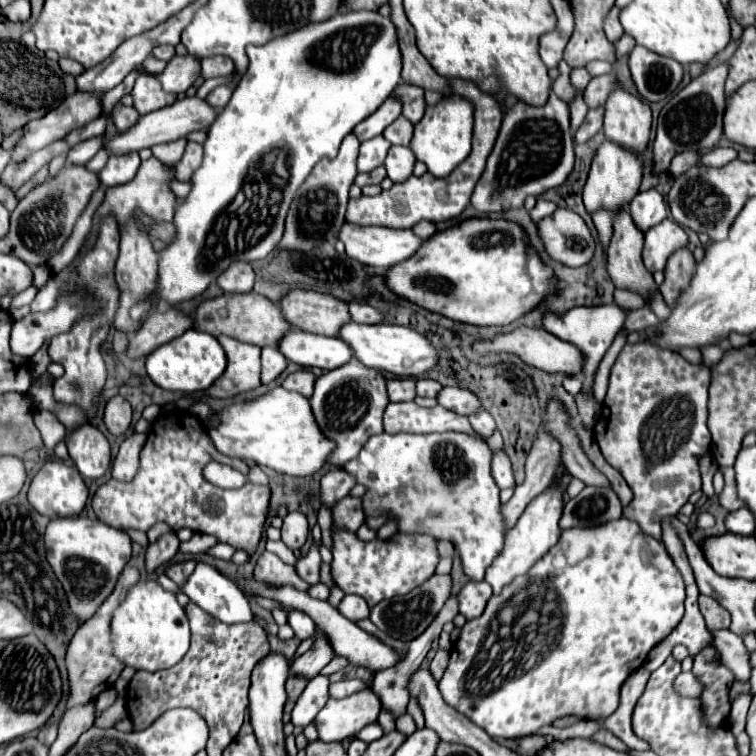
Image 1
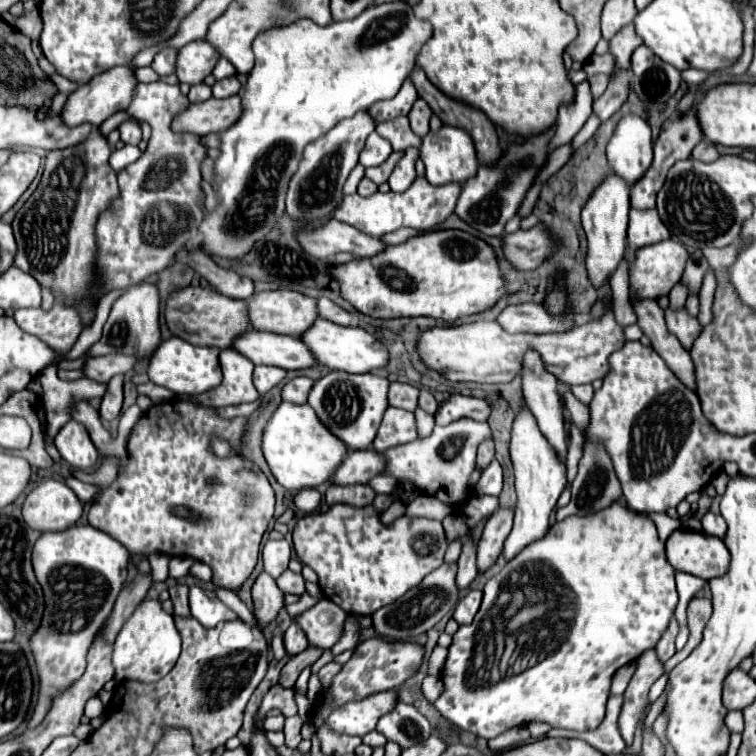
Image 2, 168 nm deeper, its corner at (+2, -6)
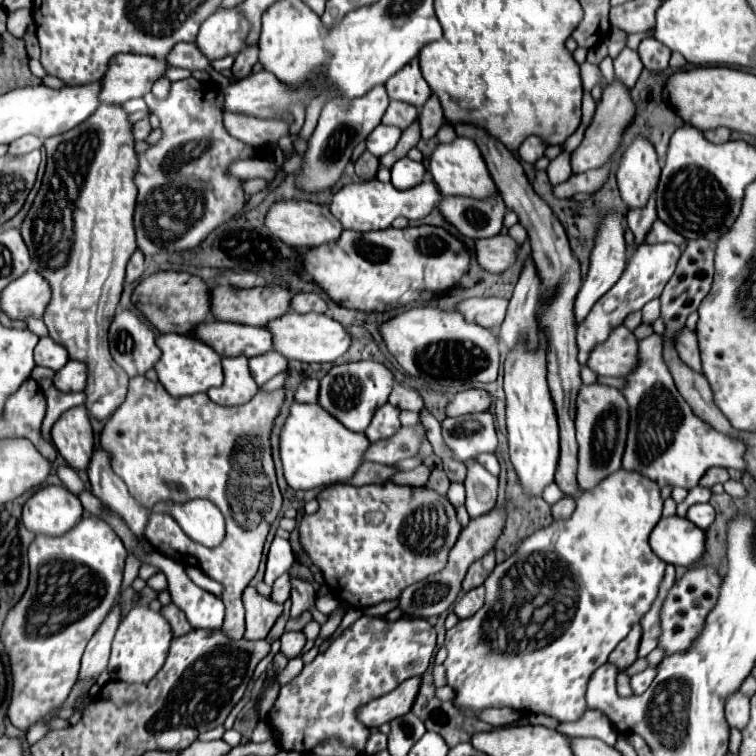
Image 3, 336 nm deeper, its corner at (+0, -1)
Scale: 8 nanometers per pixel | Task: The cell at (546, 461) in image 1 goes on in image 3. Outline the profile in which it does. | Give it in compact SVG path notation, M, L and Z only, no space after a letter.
M489 552L481 560L473 562L465 580L463 580L463 592L469 592L469 590L481 586L485 582L485 578L493 572L493 568L495 568L495 554L493 552Z

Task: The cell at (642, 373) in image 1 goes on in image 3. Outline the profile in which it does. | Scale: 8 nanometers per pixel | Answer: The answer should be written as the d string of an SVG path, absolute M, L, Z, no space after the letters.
M651 334L649 338L639 342L639 370L627 376L627 384L625 388L621 388L623 396L629 402L631 414L623 468L635 470L655 480L659 486L671 484L687 490L695 488L701 476L713 466L745 470L743 442L719 434L711 426L701 422L679 394L663 360L663 344L659 342L659 338L659 334Z

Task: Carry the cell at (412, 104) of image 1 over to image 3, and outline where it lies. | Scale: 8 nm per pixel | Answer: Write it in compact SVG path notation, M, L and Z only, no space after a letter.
M431 94L431 98L423 104L421 112L419 112L419 120L421 120L421 136L425 140L433 138L439 130L439 126L443 124L443 108L439 104L439 100L435 98L435 94Z

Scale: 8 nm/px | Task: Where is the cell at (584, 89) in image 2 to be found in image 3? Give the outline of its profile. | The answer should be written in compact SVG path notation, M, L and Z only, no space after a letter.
M529 136L529 138L521 144L521 148L519 148L519 158L521 158L523 162L533 164L533 162L537 162L537 160L543 156L545 148L547 148L547 146L545 146L543 142L539 142L537 136Z

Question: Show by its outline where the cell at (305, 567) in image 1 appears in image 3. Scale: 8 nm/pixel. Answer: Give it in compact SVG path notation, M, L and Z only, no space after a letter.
M283 574L281 578L277 578L275 580L275 584L273 584L273 590L271 590L271 600L273 602L279 602L279 604L283 604L287 598L289 598L289 588L291 588L291 584L289 584L289 576L287 574Z

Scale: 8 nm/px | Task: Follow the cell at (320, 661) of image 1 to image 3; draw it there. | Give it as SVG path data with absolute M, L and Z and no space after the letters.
M291 576L291 600L293 600L293 608L291 608L291 616L299 616L301 612L305 612L309 606L315 606L315 596L313 596L313 586L297 576Z

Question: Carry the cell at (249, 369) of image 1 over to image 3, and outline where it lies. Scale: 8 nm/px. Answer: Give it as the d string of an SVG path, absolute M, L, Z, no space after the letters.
M237 356L237 358L223 358L223 372L225 372L225 382L221 388L211 388L207 394L209 398L219 404L219 406L241 406L249 402L259 386L249 374L247 358Z

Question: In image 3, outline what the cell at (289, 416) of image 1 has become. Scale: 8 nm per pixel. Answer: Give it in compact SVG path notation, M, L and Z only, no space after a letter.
M295 402L281 434L281 460L287 484L293 490L311 490L335 482L347 482L363 464L363 454L367 452L369 444L371 442L365 434L347 430L319 404Z

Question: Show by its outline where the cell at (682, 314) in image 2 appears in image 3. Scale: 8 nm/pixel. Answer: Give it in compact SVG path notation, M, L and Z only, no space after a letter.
M683 328L679 334L677 334L677 354L679 358L691 368L691 370L697 370L701 372L701 360L699 360L699 348L697 348L697 336L695 332Z

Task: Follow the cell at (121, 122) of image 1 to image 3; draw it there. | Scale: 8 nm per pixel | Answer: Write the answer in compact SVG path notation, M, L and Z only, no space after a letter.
M145 118L145 120L139 120L139 122L135 122L135 126L133 126L133 134L135 134L135 140L147 140L147 136L151 134L151 124L149 124L149 120Z

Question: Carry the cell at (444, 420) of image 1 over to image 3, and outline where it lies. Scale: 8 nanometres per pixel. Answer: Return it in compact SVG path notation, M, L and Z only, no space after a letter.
M391 404L381 406L381 408L375 412L375 416L373 416L369 428L365 430L365 436L367 436L371 442L383 440L383 438L391 438L391 436L401 428L401 424L399 424L399 412L401 412L401 410L395 408L395 406L391 406Z

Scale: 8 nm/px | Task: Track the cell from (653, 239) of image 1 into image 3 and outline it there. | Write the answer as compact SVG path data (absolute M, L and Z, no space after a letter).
M641 244L633 256L627 262L627 268L623 272L623 276L619 278L619 282L603 296L597 300L597 304L593 306L593 310L589 312L589 316L585 318L585 322L581 326L577 326L577 348L579 348L579 364L585 366L587 358L591 354L591 350L599 344L605 342L613 330L613 326L621 326L623 320L631 314L641 310L649 300L659 298L665 284L669 282L669 278L675 272L677 260L681 256L679 246L675 244Z

